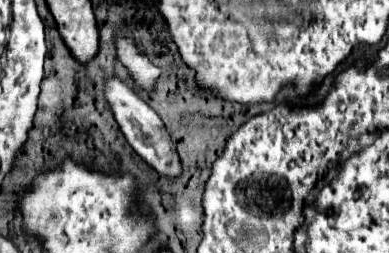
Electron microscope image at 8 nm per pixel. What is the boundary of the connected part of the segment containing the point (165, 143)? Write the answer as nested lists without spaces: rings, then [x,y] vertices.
[[[109,78],[107,80],[107,86],[105,86],[105,96],[113,108],[113,114],[115,114],[115,120],[121,128],[121,132],[125,134],[127,142],[131,144],[131,148],[149,164],[153,166],[159,176],[165,176],[169,180],[177,180],[181,178],[183,174],[183,166],[181,166],[181,158],[175,150],[175,144],[171,142],[169,138],[169,132],[165,130],[161,118],[157,116],[155,110],[151,110],[141,98],[137,92],[133,92],[133,88],[129,88],[127,84],[123,84],[121,80],[117,78]]]

